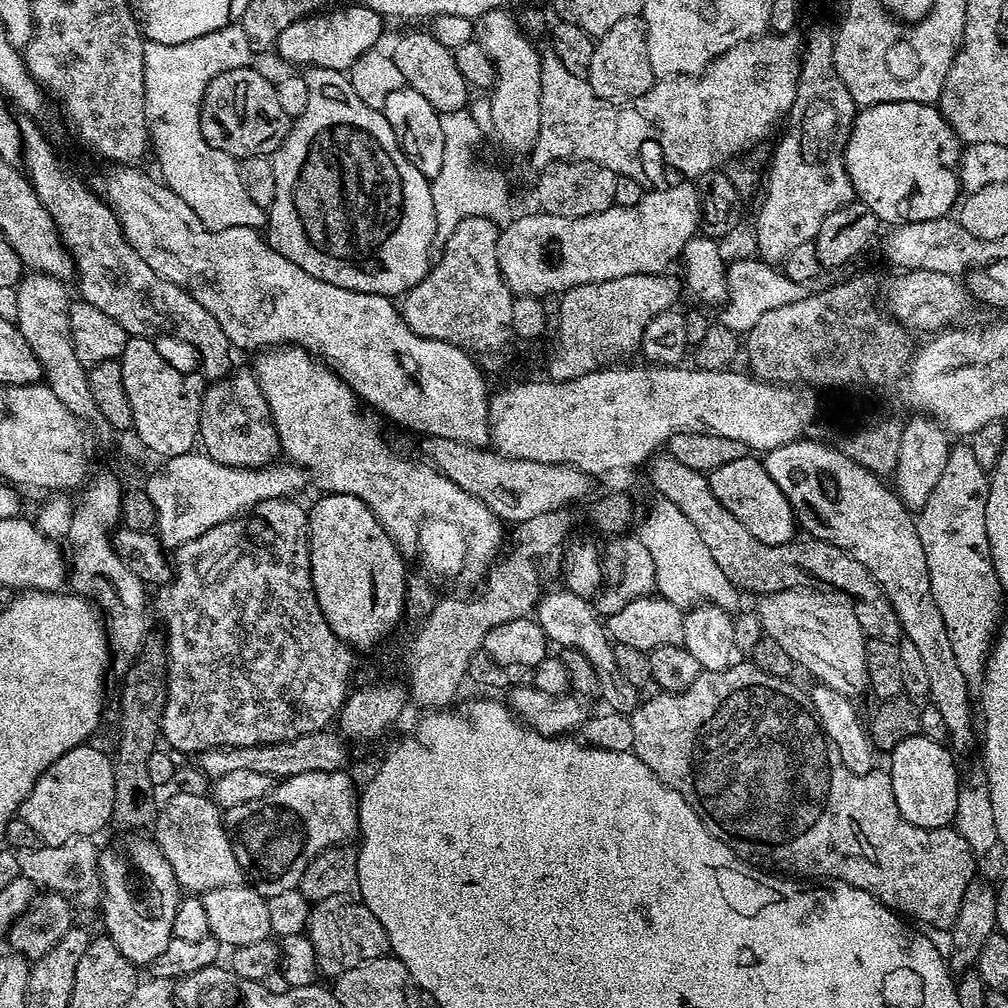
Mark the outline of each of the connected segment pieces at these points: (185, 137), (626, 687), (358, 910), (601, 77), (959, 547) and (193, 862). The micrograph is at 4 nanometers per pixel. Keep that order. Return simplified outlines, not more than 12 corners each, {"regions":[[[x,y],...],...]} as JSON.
{"regions":[[[239,22],[144,46],[163,183],[210,230],[260,230],[237,157],[202,138],[210,82],[253,63]],[[545,591],[534,619],[553,645],[590,658],[605,709],[631,714],[641,689],[585,597]],[[351,895],[315,901],[306,935],[329,978],[390,952]],[[640,16],[596,40],[586,79],[631,102],[658,78]],[[953,443],[916,520],[962,674],[983,681],[1006,593],[989,473]],[[163,801],[152,838],[181,889],[241,883],[222,809]]]}

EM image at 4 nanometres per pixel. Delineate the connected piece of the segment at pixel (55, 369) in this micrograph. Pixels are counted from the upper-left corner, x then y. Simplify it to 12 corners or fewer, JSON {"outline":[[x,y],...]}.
{"outline":[[29,271],[14,323],[58,402],[100,420],[65,281]]}

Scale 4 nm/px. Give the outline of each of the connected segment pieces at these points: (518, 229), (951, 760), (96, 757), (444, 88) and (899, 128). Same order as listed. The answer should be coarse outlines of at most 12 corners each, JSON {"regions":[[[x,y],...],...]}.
{"regions":[[[692,182],[503,225],[517,297],[660,274],[700,232]],[[923,734],[890,751],[894,802],[919,828],[956,819],[957,757]],[[80,742],[20,802],[41,844],[112,820],[114,760]],[[406,33],[390,55],[436,112],[469,107],[453,49]],[[936,104],[861,107],[844,147],[885,225],[949,215],[962,142]]]}

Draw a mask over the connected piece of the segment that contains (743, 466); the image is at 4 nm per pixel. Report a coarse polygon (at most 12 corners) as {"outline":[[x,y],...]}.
{"outline":[[752,454],[707,473],[714,498],[758,538],[797,539],[786,494]]}

